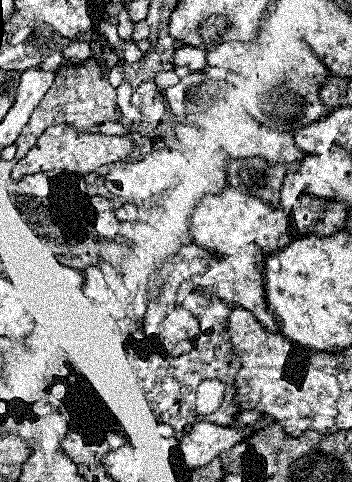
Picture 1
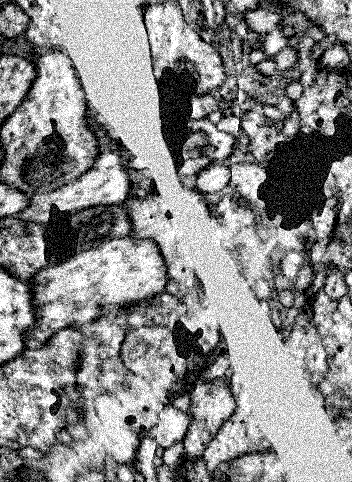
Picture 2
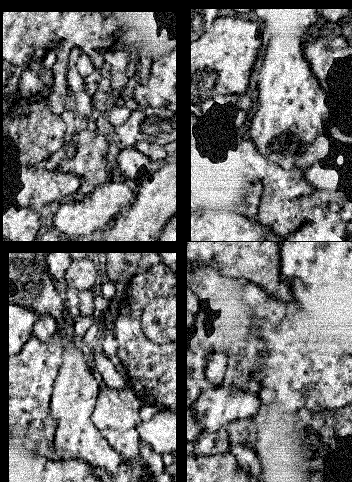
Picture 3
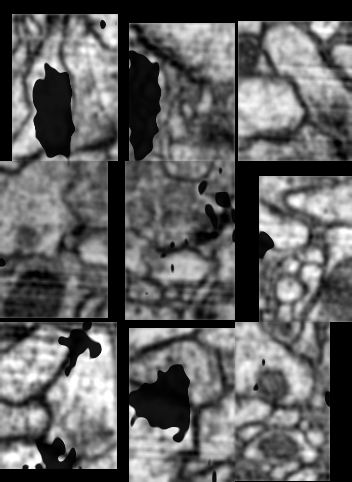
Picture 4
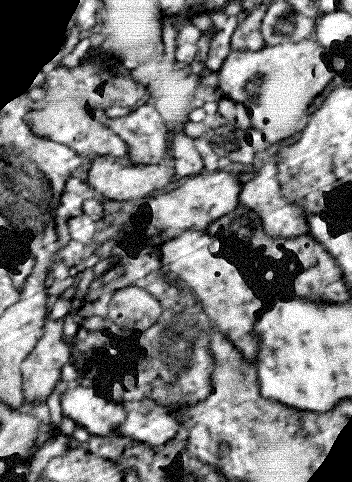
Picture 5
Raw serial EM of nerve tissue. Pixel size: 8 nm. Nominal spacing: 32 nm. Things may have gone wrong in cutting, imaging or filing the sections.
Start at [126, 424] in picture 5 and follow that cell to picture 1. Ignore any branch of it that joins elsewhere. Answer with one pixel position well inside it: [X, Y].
[203, 442]

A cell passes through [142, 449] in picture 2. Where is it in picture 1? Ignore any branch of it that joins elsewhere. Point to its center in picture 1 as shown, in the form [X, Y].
[129, 466]

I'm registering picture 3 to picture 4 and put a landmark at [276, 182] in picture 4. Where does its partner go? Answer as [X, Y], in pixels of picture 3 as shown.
[88, 167]

